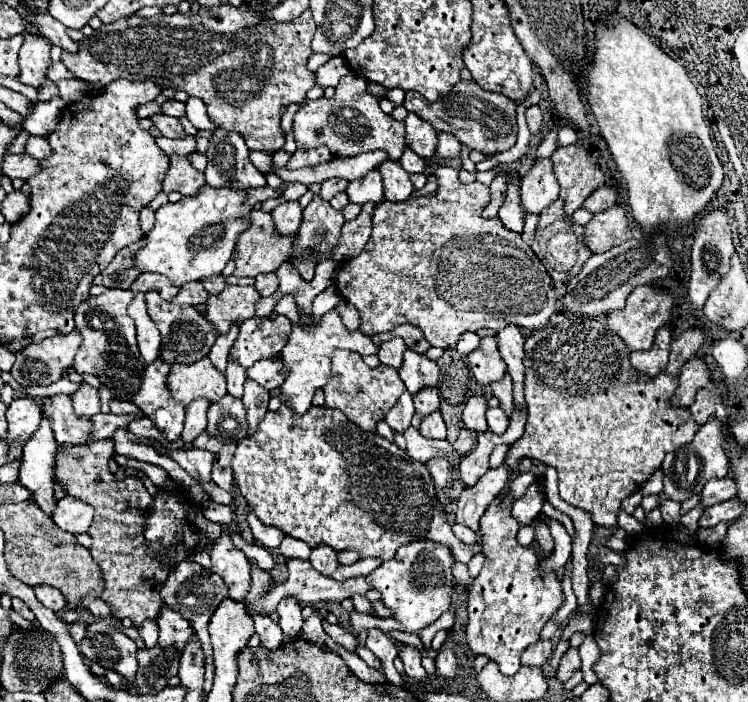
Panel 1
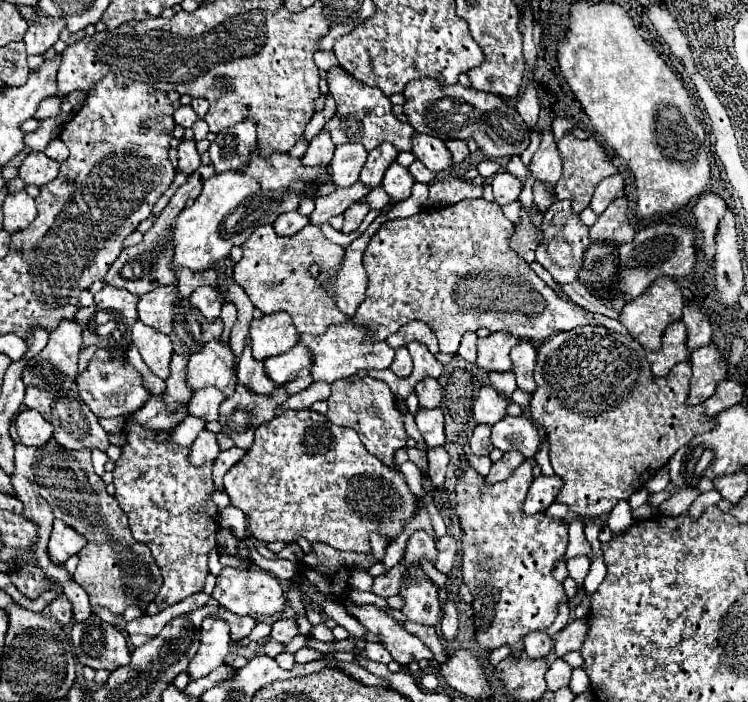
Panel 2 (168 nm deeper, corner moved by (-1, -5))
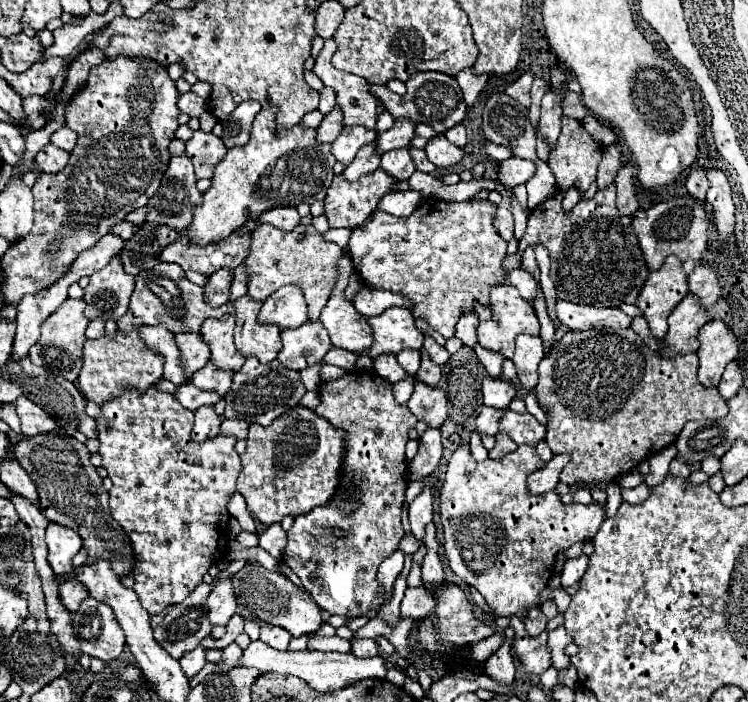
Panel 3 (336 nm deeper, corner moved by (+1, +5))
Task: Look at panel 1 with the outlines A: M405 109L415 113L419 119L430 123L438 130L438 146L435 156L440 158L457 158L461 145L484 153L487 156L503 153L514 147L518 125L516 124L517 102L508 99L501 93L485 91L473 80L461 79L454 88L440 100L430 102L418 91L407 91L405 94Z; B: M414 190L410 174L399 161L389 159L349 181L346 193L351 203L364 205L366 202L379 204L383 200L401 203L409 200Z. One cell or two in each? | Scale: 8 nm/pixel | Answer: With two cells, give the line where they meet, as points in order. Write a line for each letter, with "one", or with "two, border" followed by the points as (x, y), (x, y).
A: two, border (439, 132), (450, 132), (461, 144)
B: two, border (379, 166), (378, 170), (381, 174), (384, 199)

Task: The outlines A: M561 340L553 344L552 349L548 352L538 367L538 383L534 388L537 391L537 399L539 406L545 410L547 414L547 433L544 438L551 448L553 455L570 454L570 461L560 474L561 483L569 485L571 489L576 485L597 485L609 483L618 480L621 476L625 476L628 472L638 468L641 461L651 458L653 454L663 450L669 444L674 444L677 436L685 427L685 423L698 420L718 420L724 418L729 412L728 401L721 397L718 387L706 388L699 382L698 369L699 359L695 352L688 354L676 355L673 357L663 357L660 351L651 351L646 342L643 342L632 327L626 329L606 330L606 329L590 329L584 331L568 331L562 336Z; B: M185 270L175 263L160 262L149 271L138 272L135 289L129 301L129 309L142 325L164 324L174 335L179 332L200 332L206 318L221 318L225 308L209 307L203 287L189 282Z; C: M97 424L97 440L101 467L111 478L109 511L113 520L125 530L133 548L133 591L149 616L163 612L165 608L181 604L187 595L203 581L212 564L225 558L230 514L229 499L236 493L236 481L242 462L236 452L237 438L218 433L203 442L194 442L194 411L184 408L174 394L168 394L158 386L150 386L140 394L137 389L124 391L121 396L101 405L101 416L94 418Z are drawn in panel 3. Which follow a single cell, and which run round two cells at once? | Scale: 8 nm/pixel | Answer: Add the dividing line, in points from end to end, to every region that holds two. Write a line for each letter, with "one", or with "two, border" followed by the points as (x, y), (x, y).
A: one
B: one
C: one

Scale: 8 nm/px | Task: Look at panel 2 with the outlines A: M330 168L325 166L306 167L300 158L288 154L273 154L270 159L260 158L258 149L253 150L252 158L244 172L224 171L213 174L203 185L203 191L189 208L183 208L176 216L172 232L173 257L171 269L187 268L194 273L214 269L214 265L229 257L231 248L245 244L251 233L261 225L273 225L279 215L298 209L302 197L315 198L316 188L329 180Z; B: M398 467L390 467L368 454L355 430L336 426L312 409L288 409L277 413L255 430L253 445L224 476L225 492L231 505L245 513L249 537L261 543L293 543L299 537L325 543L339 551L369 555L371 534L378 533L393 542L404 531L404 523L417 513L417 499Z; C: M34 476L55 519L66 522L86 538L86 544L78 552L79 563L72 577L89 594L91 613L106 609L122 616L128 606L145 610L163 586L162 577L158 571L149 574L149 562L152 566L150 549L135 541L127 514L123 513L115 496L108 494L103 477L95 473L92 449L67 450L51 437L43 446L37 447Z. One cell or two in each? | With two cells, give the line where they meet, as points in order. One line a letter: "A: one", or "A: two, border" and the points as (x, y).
A: one
B: one
C: one

